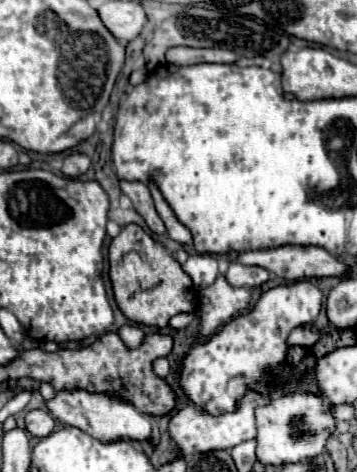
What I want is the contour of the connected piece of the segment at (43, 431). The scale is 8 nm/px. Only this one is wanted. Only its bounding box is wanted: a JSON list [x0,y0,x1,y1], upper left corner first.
[25,409,55,437]

